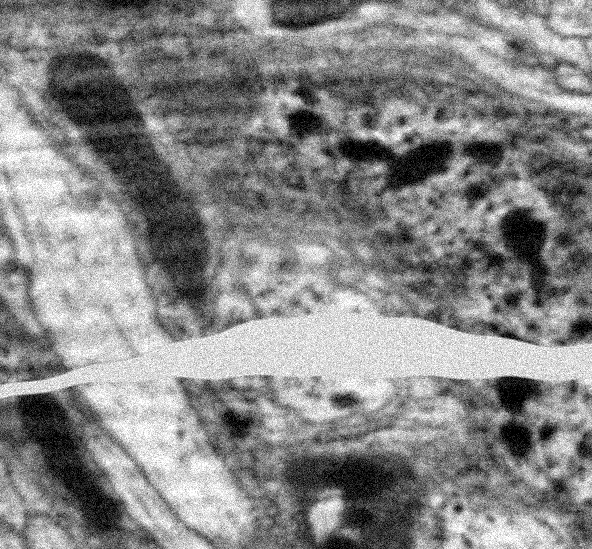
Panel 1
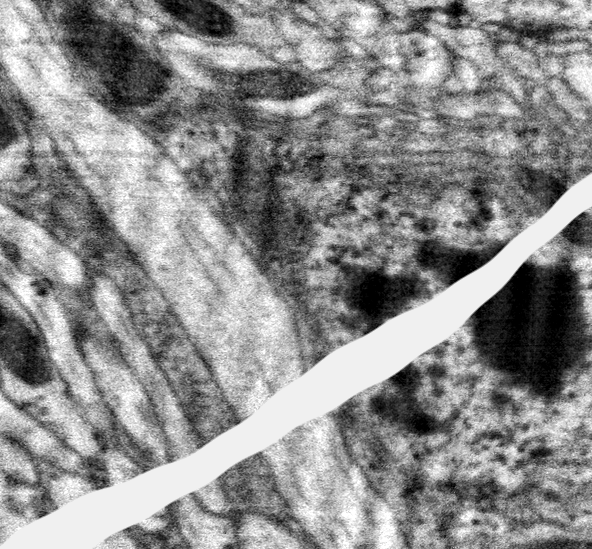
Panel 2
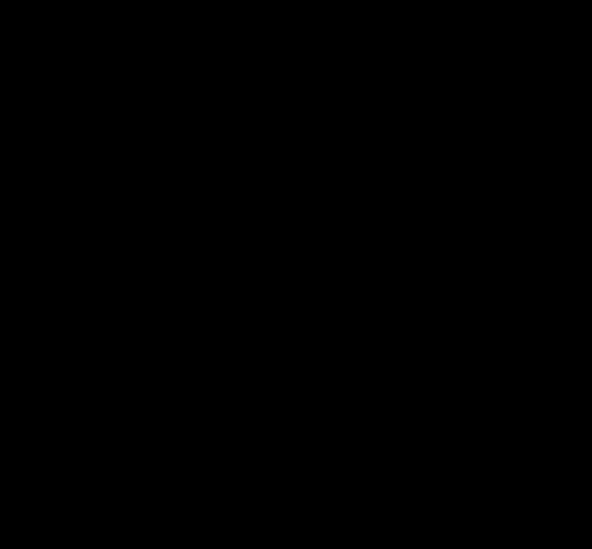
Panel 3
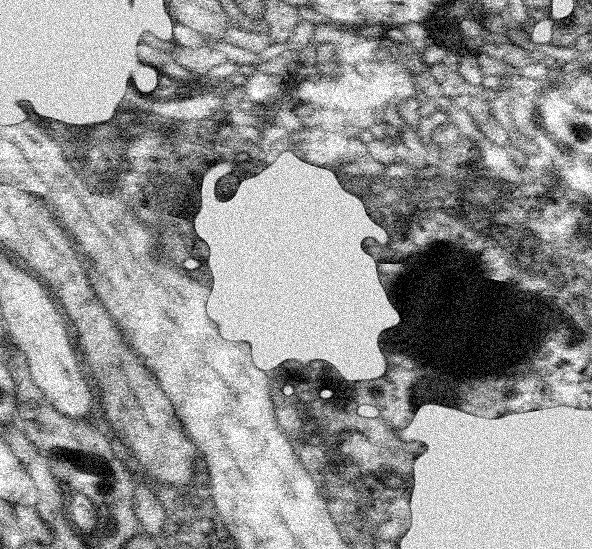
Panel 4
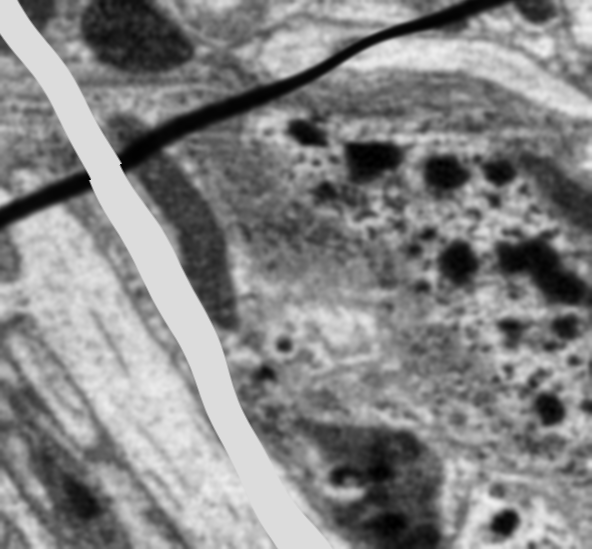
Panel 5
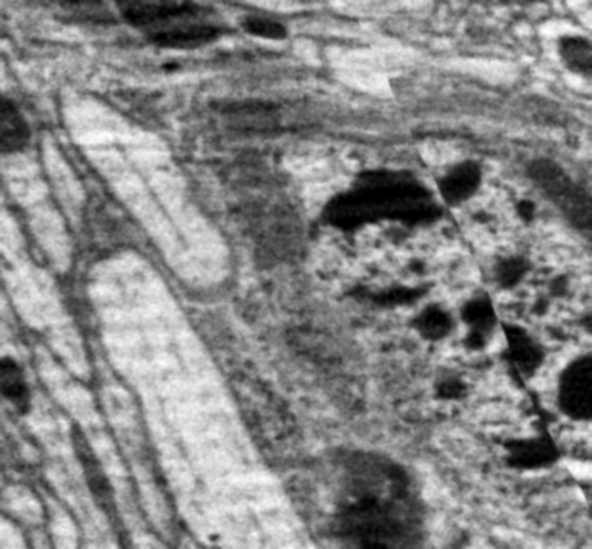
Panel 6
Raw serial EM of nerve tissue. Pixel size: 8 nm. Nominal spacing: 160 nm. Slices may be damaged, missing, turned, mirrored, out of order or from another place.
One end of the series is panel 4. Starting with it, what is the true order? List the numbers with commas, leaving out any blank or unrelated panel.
4, 2, 6, 5, 1

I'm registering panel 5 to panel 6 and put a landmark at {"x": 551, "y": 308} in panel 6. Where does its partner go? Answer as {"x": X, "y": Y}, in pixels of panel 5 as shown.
{"x": 559, "y": 296}

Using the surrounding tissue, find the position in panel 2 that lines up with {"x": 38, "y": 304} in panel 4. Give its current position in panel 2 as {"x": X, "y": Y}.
{"x": 92, "y": 294}

